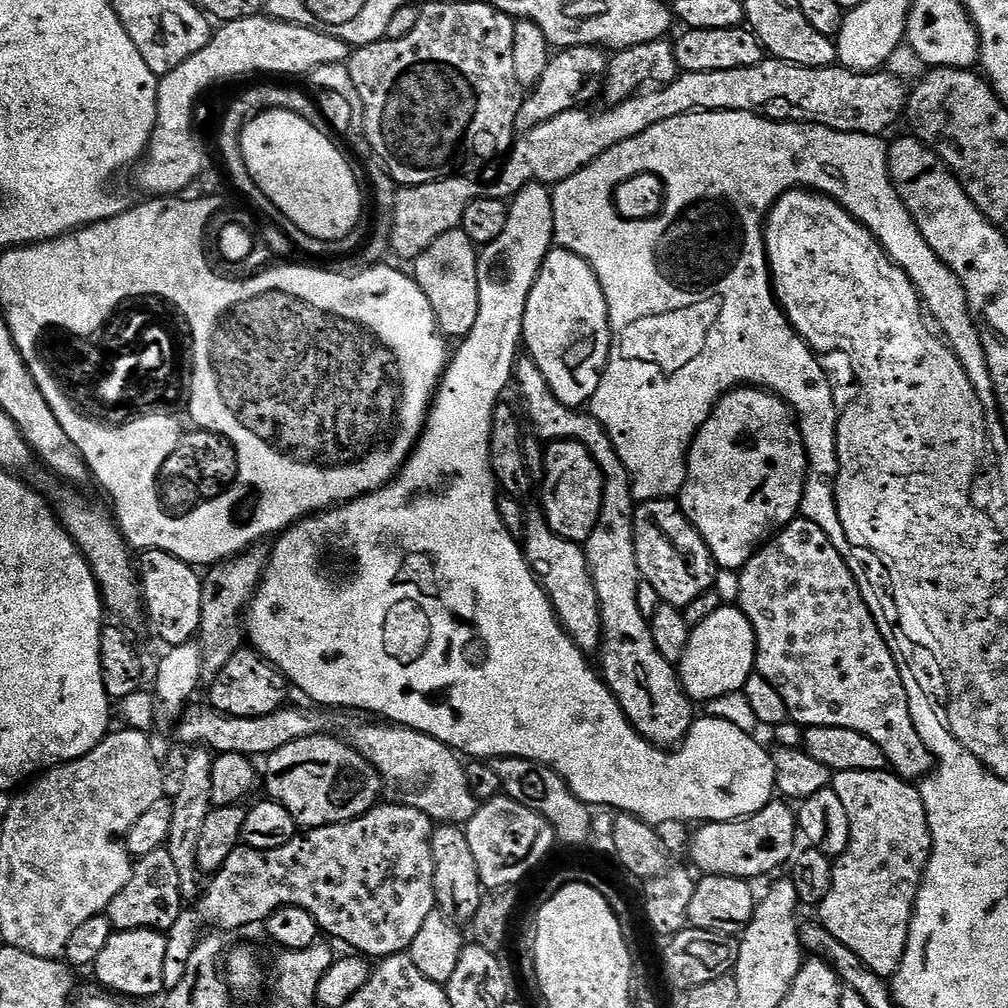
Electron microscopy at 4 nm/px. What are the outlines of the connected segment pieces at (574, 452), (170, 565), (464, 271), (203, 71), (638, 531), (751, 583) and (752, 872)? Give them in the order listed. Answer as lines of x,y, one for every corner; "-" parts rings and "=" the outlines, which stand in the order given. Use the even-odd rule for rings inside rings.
554,440
544,448
544,509
542,515
550,530
562,538
572,540
583,545
590,538
594,526
600,517
602,510
602,498
604,497
604,479
600,473
600,467
584,446
573,440
=
146,548
138,556
138,579
142,593
142,604
146,609
146,616
148,612
148,624
152,627
153,634
168,648
192,642
200,631
200,619
202,618
202,586
204,581
201,573
193,565
187,564
185,560
166,550
=
459,227
442,234
414,262
416,285
426,294
426,302
434,310
436,325
445,337
463,338
474,330
474,322
480,317
478,306
478,245
466,238
=
267,14
221,23
198,54
186,58
186,62
170,70
170,74
159,77
156,129
142,160
144,173
138,178
141,188
152,198
172,198
185,185
205,175
204,144
192,133
192,115
196,112
200,95
211,84
252,76
255,72
269,72
272,78
300,76
303,72
304,75
310,74
318,66
343,64
349,55
350,46
346,42
306,26
273,20
=
675,499
637,503
632,514
632,529
641,577
648,580
654,590
658,590
663,603
683,606
694,602
698,594
713,587
712,551
=
803,518
791,520
785,528
781,528
775,536
771,537
757,551
756,555
751,556
743,568
739,569
738,579
740,582
738,607
744,611
746,618
754,626
754,634
756,635
755,671
762,678
766,678
766,682
770,682
774,686
774,690
778,690
778,694
782,694
788,707
791,723
799,724
804,728
838,726
846,730
854,730
866,738
870,738
870,742
874,742
880,747
887,767
902,779
916,782
927,776
934,767
934,761
926,750
922,738
918,738
918,730
914,730
914,722
910,718
908,691
904,685
902,671
900,672
899,666
896,665
897,657
884,640
872,610
863,600
863,595
859,590
859,582
855,580
855,574
851,572
851,563
844,560
842,554
838,554
838,550
834,550
834,542
830,542
830,538
826,538
826,534
822,534
822,529
819,526
814,526
814,522
=
770,802
762,810
758,810
752,816
745,816
743,820
729,820
722,824
704,822
692,836
692,845
688,848
688,856
691,867
697,873
705,876
729,876
749,882
756,882
759,876
768,876
776,872
780,867
787,865
794,855
796,844
796,820
798,816
795,811
787,808
787,803
776,804

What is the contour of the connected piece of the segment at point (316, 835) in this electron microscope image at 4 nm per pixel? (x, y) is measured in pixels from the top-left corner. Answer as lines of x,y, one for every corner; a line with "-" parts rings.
387,802
377,803
365,816
359,816
357,820
348,820
344,824
331,824
330,826
322,826
321,828
310,828
301,831
290,842
286,842
286,846
278,846
274,850
254,850
253,848
239,847
234,849
230,854
230,858
226,858
226,862
222,862
222,866
211,877
212,880
208,884
208,893
204,896
204,901
197,906
196,912
181,911
178,922
174,922
174,926
166,933
166,963
162,966
162,982
165,989
171,990
174,986
178,986
178,982
182,978
182,974
186,970
186,962
190,962
190,954
194,950
196,941
200,939
204,928
207,924
217,924
220,928
244,928
247,924
256,924
267,921
268,917
279,908
301,908
306,910
316,920
316,927
321,933
329,932
336,940
341,940
344,944
349,944
349,949
355,950
357,953
363,954
365,957
383,958
385,956
398,956
407,953
408,947
414,942
418,930
422,930
422,922
426,922
426,918
430,918
432,912
437,911
436,891
434,890
434,860
430,854
430,838
432,837
432,829
434,821
428,817
420,809
416,809
412,805
402,803

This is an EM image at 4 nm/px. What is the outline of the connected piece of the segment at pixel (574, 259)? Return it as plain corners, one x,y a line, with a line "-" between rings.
553,247
546,254
540,267
538,300
540,296
540,356
546,382
553,386
564,384
562,399
568,408
587,405
598,390
604,367
608,365
608,351
612,345
612,328
608,324
608,307
602,286
594,270
581,256
561,248

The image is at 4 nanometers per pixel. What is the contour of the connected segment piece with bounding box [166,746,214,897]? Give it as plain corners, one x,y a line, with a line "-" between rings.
203,746
193,747
190,752
192,753
184,760
180,781
176,784
176,796
171,797
172,817
170,818
170,834
166,845
170,858
174,858
174,870
178,870
185,897
192,896
196,892
198,838
202,834
202,825
206,822
206,814
210,814
214,807
210,798
210,789
214,786
214,782
210,778
210,774
214,770
213,753

